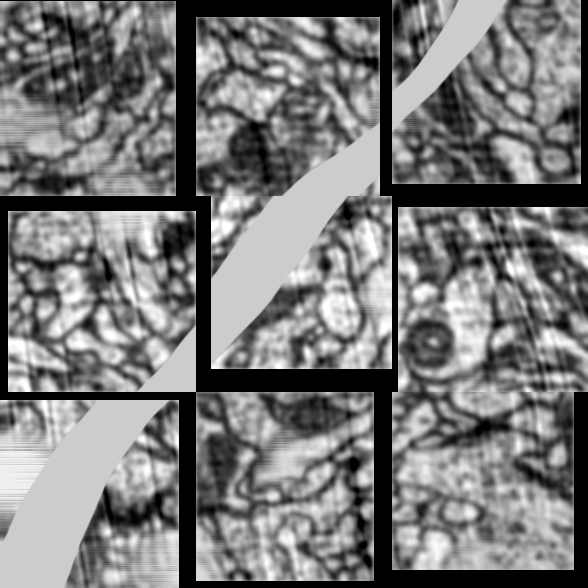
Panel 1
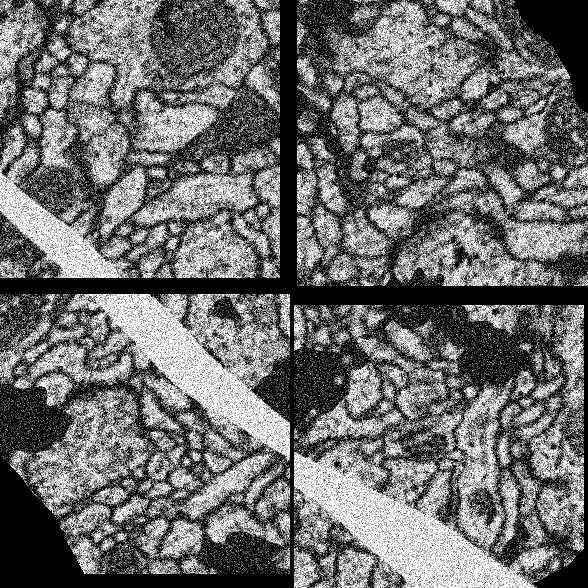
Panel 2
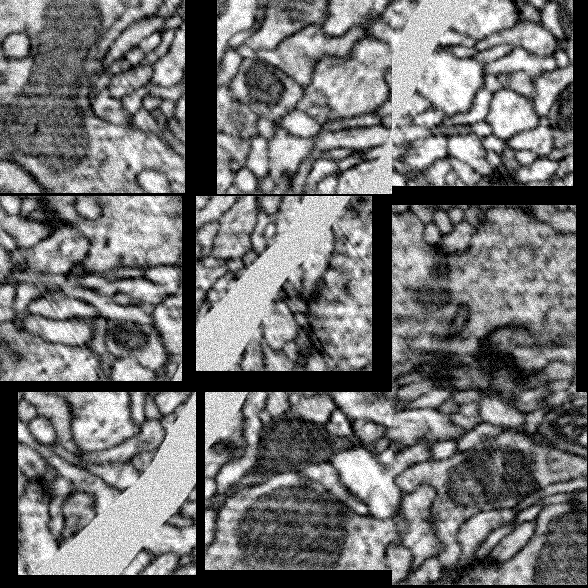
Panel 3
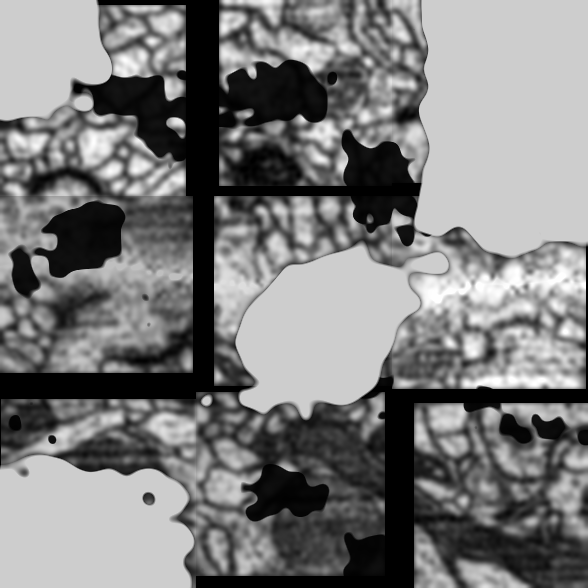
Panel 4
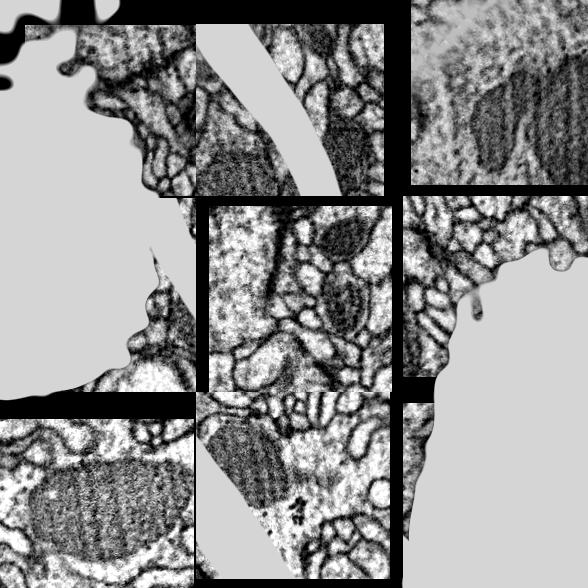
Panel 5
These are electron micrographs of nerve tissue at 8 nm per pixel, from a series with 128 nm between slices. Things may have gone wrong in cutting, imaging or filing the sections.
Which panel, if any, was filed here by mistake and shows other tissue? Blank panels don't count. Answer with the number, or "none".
none

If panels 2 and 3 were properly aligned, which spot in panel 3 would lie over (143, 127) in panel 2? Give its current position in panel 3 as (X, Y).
(381, 482)

